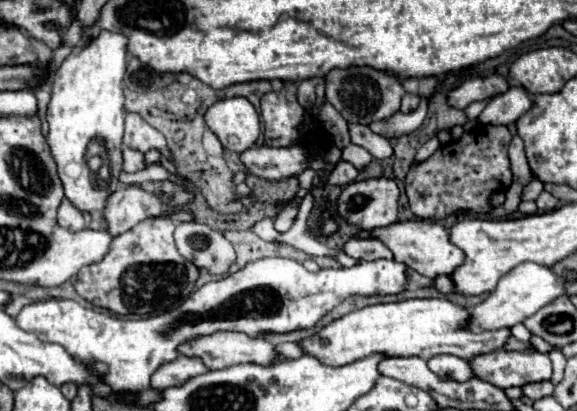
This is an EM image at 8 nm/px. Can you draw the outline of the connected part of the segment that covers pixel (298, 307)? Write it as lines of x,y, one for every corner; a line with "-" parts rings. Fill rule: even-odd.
264,258
256,260
252,264
246,264
242,270
238,270
232,276
226,276
218,282
208,282
206,286
198,288
188,300
182,304
182,308
176,308
172,312
164,312
160,316
142,318
142,320
124,320
114,318
110,314
104,314
94,308
84,308
74,300
46,300
38,304
24,306
22,312
16,316
16,324
26,332
36,332
44,336
44,342
60,344
72,354
74,358
82,362
104,362
108,364
108,374
104,382
112,386
116,392
142,392
150,388
150,374
164,362
170,362
178,356
176,346
180,342
186,342
194,336
212,334
218,330
244,330
248,336
262,336
264,332
292,332
298,328
312,328
326,312
330,312
334,306
338,306
342,300
346,300
352,294
398,294
402,292
406,284
406,266
398,264
396,260
374,260
366,262
360,260
352,268
326,268
318,272
308,272
300,262
288,260
288,258

